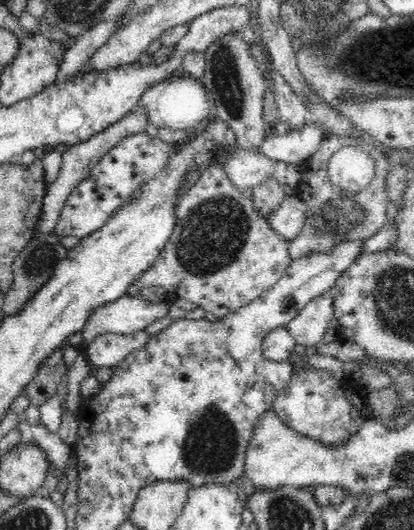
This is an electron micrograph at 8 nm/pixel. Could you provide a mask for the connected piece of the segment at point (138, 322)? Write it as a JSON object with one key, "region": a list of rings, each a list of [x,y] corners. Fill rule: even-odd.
{"region":[[[126,294],[115,302],[95,308],[81,330],[82,340],[93,342],[99,334],[133,334],[164,318],[169,313],[169,302],[151,303]]]}

